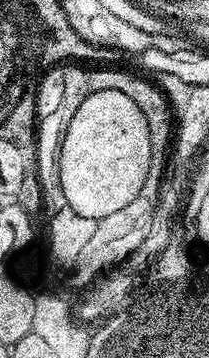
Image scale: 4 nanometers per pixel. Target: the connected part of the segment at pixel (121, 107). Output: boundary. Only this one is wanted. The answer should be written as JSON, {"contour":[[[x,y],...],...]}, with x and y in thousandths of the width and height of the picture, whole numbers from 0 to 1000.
{"contour":[[[555,251],[421,265],[292,377],[278,461],[311,570],[459,617],[641,570],[713,483],[713,450],[718,369],[670,299]]]}

